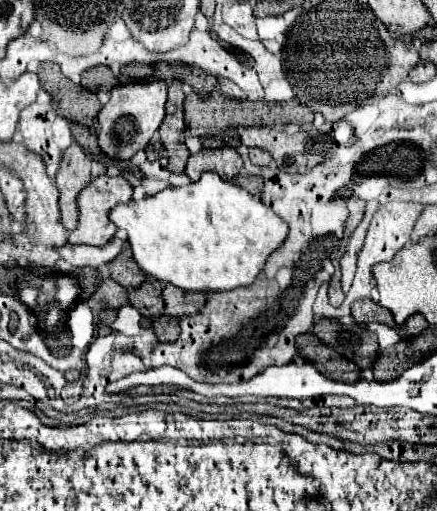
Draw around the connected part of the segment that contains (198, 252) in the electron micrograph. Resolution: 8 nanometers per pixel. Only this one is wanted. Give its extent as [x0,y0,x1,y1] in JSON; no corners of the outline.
[110,172,288,292]

